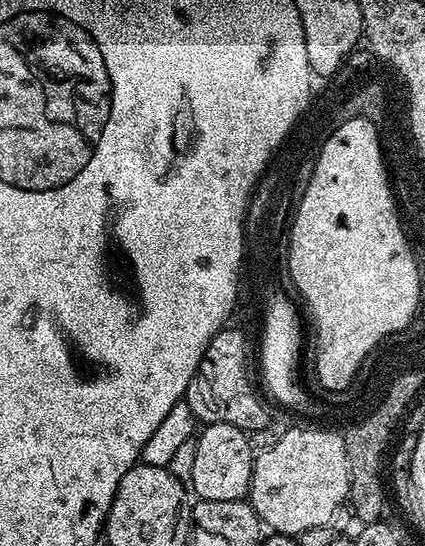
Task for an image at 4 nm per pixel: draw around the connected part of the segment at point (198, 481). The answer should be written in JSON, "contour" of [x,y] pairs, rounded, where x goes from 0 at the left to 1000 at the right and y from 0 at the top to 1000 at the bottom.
{"contour":[[[494,773],[468,789],[461,811],[466,830],[456,835],[456,864],[447,885],[449,903],[473,919],[581,914],[593,894],[598,826],[591,800],[576,788],[551,777]]]}

